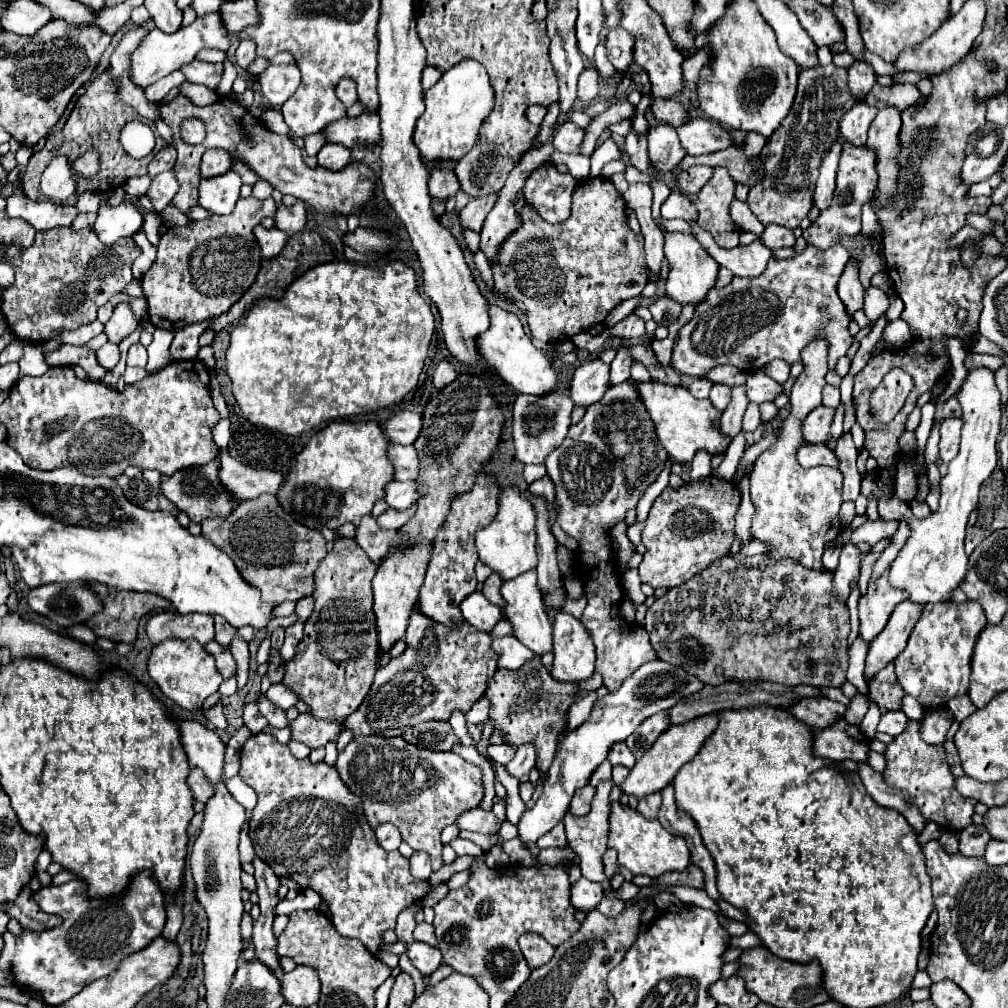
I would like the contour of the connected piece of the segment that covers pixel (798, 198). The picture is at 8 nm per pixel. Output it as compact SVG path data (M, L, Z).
M818 65L818 69L802 69L798 77L798 91L794 105L782 125L768 137L760 163L764 177L760 183L750 187L748 207L760 219L760 223L782 225L794 229L810 213L814 205L814 181L818 179L818 165L834 141L838 141L838 123L846 111L858 101L850 97L846 89L846 69L836 65Z

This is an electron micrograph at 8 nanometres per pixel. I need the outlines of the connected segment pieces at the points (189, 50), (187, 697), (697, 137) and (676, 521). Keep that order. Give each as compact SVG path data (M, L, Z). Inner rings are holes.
M210 13L208 17L196 19L192 25L180 27L172 35L162 33L160 29L152 29L142 39L142 45L138 45L138 49L130 55L130 79L138 87L148 87L148 85L156 83L158 79L170 75L172 71L180 69L182 65L190 63L196 57L196 53L204 47L214 47L214 49L220 49L220 51L226 51L230 47L228 33L222 27L222 21L220 21L218 13Z
M170 639L158 643L150 653L148 673L152 681L162 689L162 693L184 709L202 709L204 699L216 693L222 683L222 675L214 665L214 657L208 655L204 647L194 639Z
M690 119L686 125L680 125L676 133L688 155L722 151L732 143L730 133L712 119Z
M706 477L680 489L666 487L654 501L642 531L646 552L638 567L641 582L670 589L686 583L712 561L724 557L734 541L734 513L738 505L740 491L732 481Z

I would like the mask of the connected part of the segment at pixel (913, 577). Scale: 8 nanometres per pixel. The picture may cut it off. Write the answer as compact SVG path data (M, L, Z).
M986 367L968 371L966 381L960 387L958 401L962 405L964 419L962 443L960 453L948 465L946 477L942 477L942 497L938 511L926 519L916 519L908 503L895 495L878 500L878 512L882 519L908 519L910 523L910 539L892 561L888 581L892 587L906 591L908 601L914 601L918 605L948 601L950 591L962 583L968 565L968 555L964 551L964 531L968 525L968 515L976 509L978 489L982 481L990 477L998 461L996 439L1000 431L1000 393L994 385L994 373Z

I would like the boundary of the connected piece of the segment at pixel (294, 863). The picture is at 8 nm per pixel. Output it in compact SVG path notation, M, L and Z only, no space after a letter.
M270 733L252 735L240 751L240 777L256 791L258 803L250 819L250 839L254 843L256 855L266 861L278 877L290 877L302 889L316 891L332 911L332 923L336 931L344 937L360 939L370 953L376 953L382 935L394 929L398 913L408 909L412 903L422 901L430 891L428 881L418 881L408 871L408 859L398 851L384 851L372 827L362 813L362 801L346 789L336 767L326 763L310 763L310 759L296 759L290 749L278 743Z

